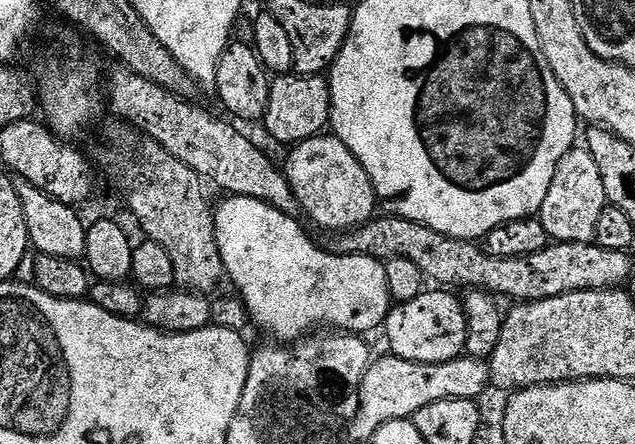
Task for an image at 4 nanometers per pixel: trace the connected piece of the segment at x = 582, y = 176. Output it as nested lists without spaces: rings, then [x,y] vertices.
[[[589,146],[571,147],[556,169],[556,177],[552,177],[548,197],[544,197],[540,212],[544,229],[551,240],[559,243],[591,242],[596,233],[596,221],[600,221],[607,205],[606,179],[600,173],[600,165],[596,165],[596,157],[592,157]]]

